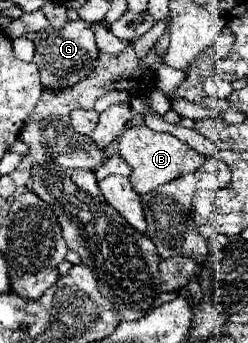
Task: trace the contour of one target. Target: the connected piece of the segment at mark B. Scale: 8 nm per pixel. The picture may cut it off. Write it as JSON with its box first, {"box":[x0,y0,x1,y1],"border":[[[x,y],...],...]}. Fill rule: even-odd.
{"box":[118,125,200,195],"border":[[[146,125],[126,129],[118,139],[118,153],[132,169],[130,181],[132,181],[132,189],[138,195],[156,191],[160,185],[170,183],[172,179],[178,179],[180,175],[188,175],[188,173],[194,173],[196,169],[200,169],[200,153],[196,153],[192,147],[188,147],[186,143],[176,139],[174,135],[156,133],[156,131],[148,129]]]}

